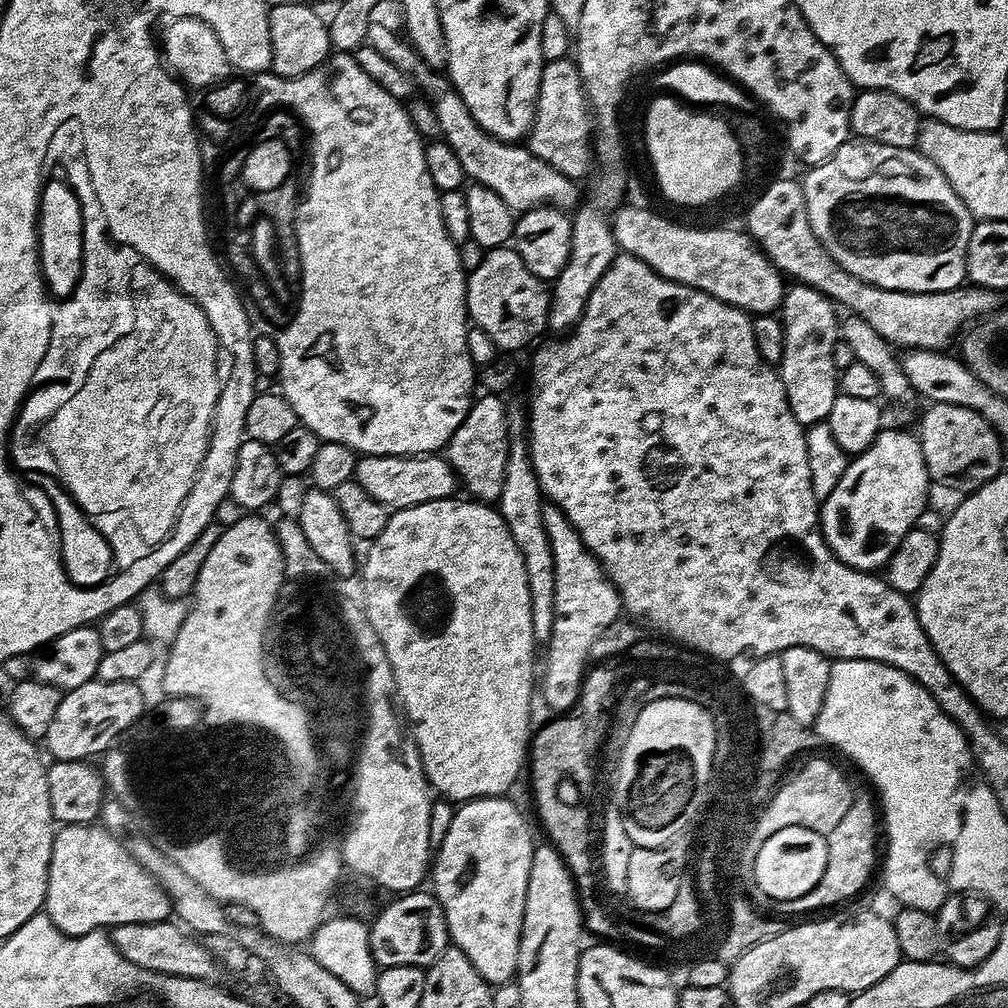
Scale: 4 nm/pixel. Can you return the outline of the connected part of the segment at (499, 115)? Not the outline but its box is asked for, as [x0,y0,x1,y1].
[446,22,546,142]

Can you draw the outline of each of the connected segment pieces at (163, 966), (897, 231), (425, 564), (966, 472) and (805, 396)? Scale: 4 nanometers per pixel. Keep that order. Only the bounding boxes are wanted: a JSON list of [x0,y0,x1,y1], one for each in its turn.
[[110,920,222,982],[802,138,974,292],[362,498,538,802],[916,403,1002,494],[778,282,840,425]]

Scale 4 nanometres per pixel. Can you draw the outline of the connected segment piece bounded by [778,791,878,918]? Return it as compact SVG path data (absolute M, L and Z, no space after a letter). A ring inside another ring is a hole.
M857 791L852 797L852 805L850 810L846 810L846 814L838 822L838 826L834 826L834 830L830 830L826 834L828 842L828 853L826 854L826 870L822 870L822 878L818 882L818 886L814 886L814 890L810 890L806 894L802 894L802 898L794 898L793 900L778 900L780 908L785 908L791 917L796 918L796 910L803 909L807 914L816 914L819 908L832 908L835 904L840 904L843 900L848 900L851 896L856 896L868 884L868 879L872 876L872 871L877 871L878 856L876 860L876 824L878 828L878 808L873 800L866 793Z

